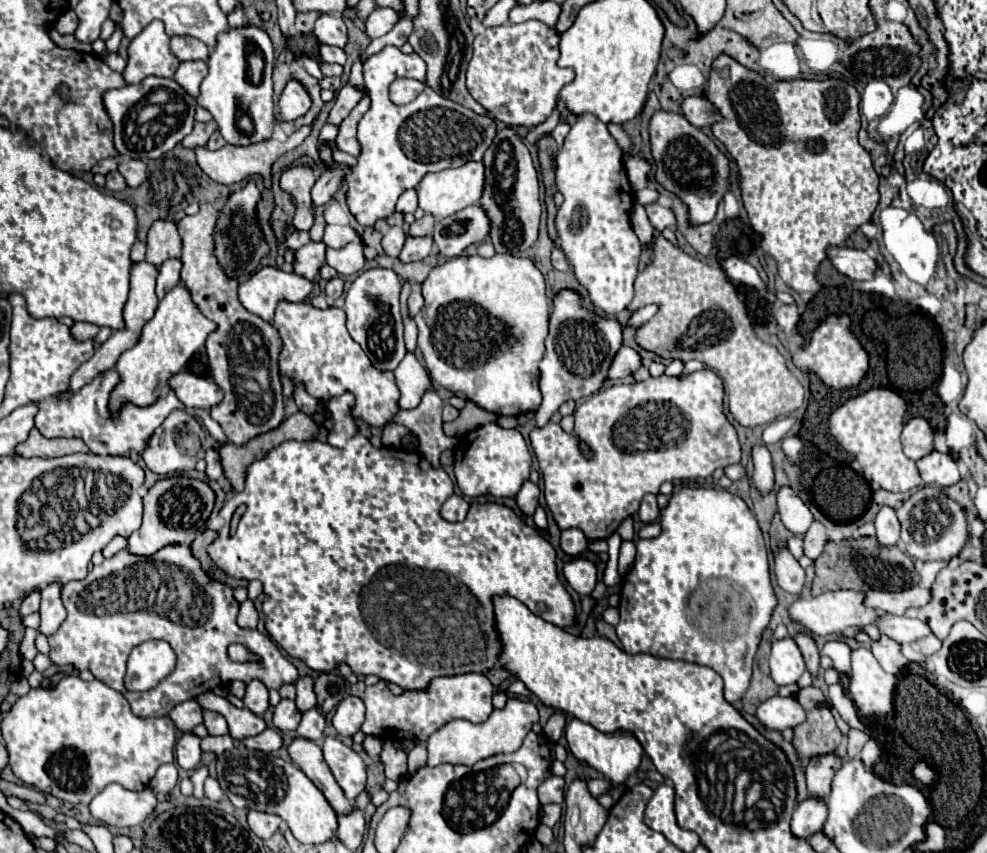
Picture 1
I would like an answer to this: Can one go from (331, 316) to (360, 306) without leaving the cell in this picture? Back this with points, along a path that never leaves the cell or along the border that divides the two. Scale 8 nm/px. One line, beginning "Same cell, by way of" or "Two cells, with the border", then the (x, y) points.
Two cells, with the border (344, 308), (347, 320), (346, 327), (353, 340), (361, 345), (361, 348), (367, 353), (369, 360), (374, 364), (374, 367), (382, 371), (393, 371)

